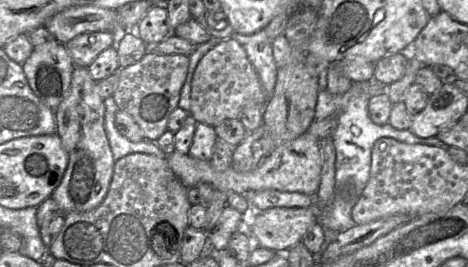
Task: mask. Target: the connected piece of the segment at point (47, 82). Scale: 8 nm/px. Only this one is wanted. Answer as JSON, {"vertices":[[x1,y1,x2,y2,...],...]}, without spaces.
{"vertices":[[54,40,35,46,22,68,35,95,55,110,68,95,75,68,65,45]]}

